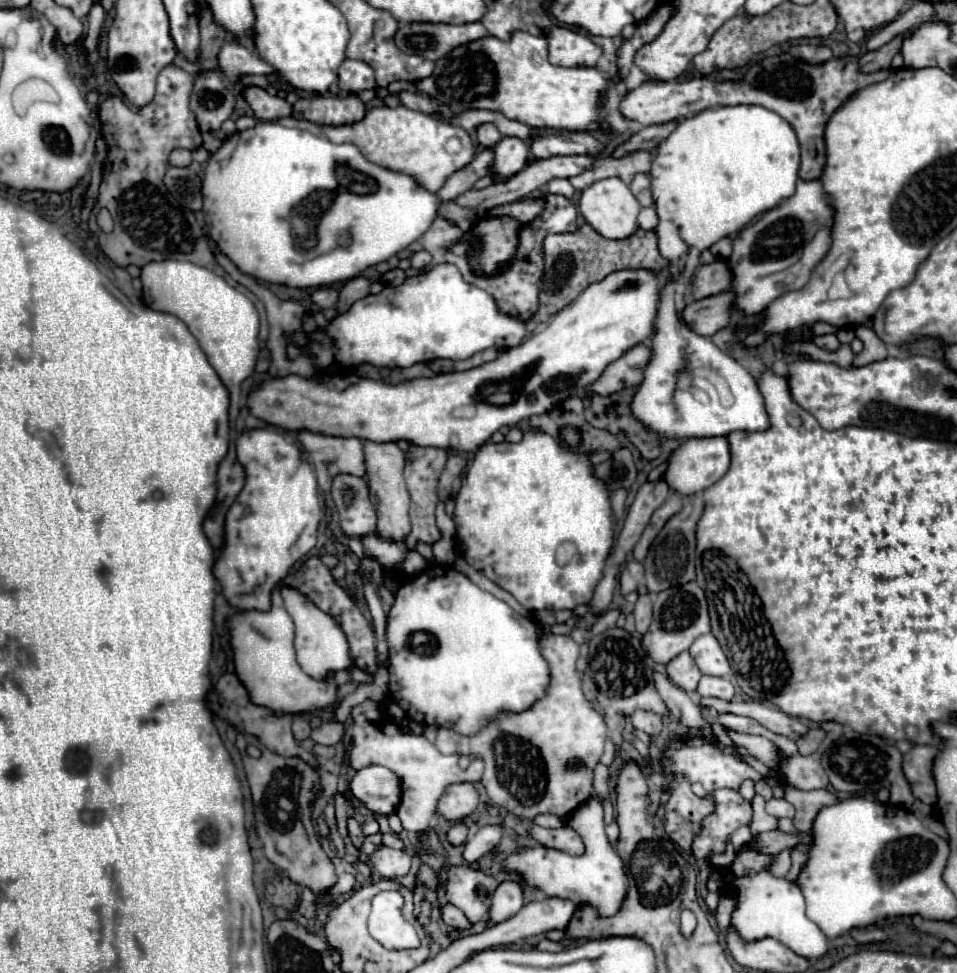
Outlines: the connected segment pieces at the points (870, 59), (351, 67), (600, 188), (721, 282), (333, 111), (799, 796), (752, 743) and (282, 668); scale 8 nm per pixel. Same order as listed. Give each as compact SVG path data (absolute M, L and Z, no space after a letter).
M917 27L899 33L899 35L893 37L889 43L885 43L883 47L879 47L879 49L875 49L875 51L867 51L867 53L859 59L859 63L861 63L861 71L871 73L871 71L889 67L889 65L891 65L891 59L901 51L901 43L903 43L903 39L907 39L915 29L917 29Z
M345 59L339 67L339 87L345 93L361 93L365 89L375 89L373 69L365 61Z
M601 179L593 185L589 185L587 189L583 189L581 199L579 199L579 209L585 217L585 221L599 233L605 235L607 239L627 239L629 235L633 235L639 227L637 227L637 215L639 215L639 201L633 197L633 193L629 191L629 187L617 179Z
M715 261L711 265L701 265L691 283L693 299L705 299L709 295L717 295L731 285L731 273L725 261Z
M313 95L299 99L293 105L295 119L307 119L319 125L345 125L357 123L365 117L365 103L357 95Z
M785 785L785 801L789 801L795 807L795 817L793 817L795 829L799 833L809 833L817 811L825 805L837 803L837 797L825 789L799 791L799 789L791 789Z
M729 731L729 737L737 745L745 747L753 757L763 761L767 767L777 767L777 753L775 753L775 747L769 739L757 737L757 735L741 735L741 733L735 733L735 731Z
M279 589L273 591L273 605L269 611L243 611L233 613L229 619L231 643L235 651L235 669L239 679L249 689L251 701L281 713L305 713L319 707L335 703L337 687L333 675L325 681L315 681L307 677L295 661L293 649L293 621L285 611Z

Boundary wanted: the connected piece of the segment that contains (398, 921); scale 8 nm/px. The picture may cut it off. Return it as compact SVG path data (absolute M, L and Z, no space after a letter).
M381 891L373 899L369 933L387 949L411 949L419 945L415 927L403 917L403 895Z

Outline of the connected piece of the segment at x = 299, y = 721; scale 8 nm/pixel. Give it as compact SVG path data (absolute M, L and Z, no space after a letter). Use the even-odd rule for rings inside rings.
M293 715L293 735L297 741L307 739L311 733L311 725L303 715Z

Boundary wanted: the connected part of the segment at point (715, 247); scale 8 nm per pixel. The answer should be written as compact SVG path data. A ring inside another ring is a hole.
M729 237L719 239L717 243L711 245L709 251L711 251L715 257L719 257L719 259L727 259L727 257L731 255L731 239L729 239Z

